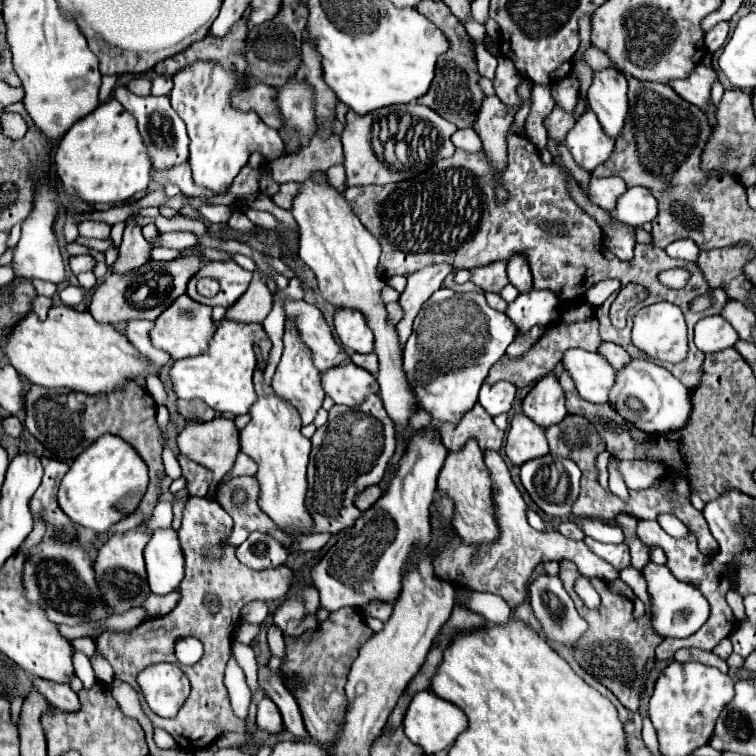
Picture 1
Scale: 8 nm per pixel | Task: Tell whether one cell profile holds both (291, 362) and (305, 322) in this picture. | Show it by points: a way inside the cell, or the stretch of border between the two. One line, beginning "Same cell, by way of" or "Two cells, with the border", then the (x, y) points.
Two cells, with the border (287, 321), (292, 321), (295, 324), (296, 330), (298, 331), (299, 339), (305, 344), (305, 347), (311, 352), (313, 365), (321, 373)

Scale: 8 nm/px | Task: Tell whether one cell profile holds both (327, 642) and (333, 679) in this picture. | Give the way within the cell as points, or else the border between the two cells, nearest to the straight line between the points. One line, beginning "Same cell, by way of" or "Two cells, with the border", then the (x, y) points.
Same cell, by way of (321, 662)

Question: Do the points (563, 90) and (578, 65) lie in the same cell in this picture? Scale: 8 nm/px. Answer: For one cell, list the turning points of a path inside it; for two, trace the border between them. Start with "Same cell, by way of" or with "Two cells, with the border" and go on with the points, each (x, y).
Two cells, with the border (572, 73), (577, 76), (580, 82), (580, 98)

